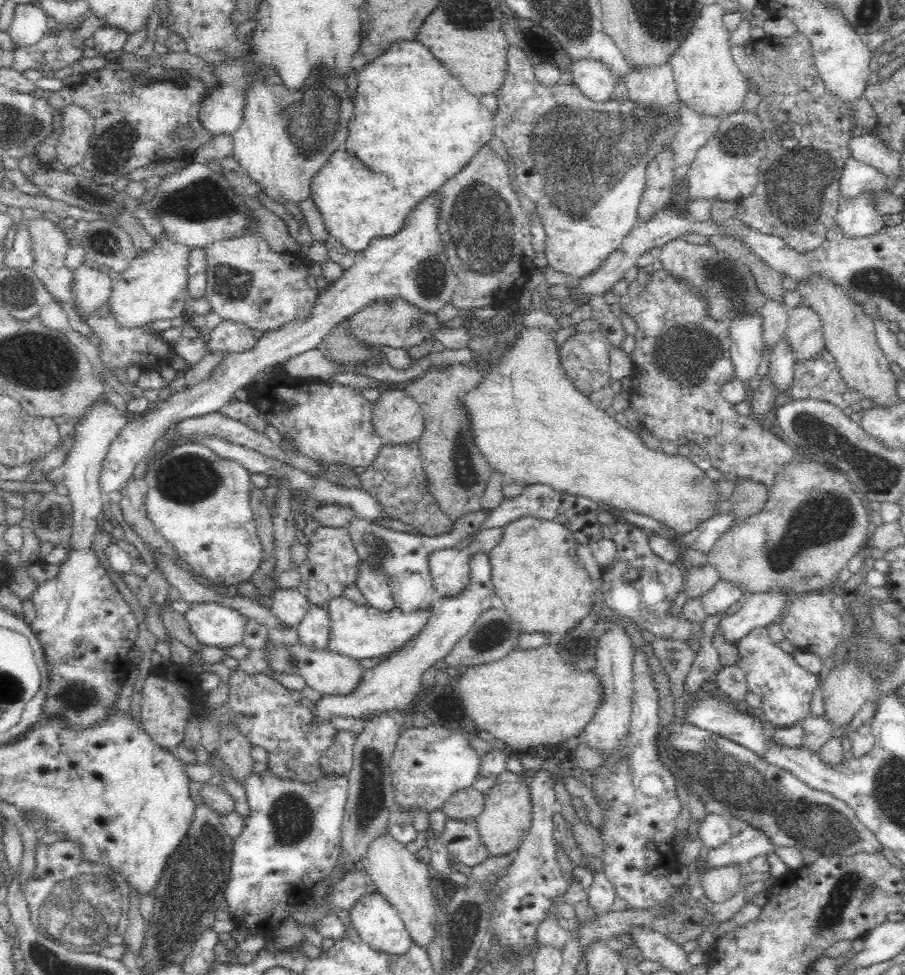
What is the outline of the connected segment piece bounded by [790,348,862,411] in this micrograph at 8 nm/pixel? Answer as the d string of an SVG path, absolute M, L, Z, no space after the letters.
M826 348L818 360L796 365L794 369L790 392L793 401L826 400L849 411L849 405L862 399L860 393L848 389L844 384Z

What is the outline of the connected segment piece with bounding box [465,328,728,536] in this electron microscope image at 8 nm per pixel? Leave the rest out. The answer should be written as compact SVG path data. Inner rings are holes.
M529 328L524 332L520 338L515 342L512 348L509 348L506 358L497 364L497 367L487 376L487 379L474 390L471 390L465 396L466 406L470 409L473 418L473 427L476 435L476 444L480 450L486 455L490 466L504 475L508 481L521 483L522 485L540 483L552 485L558 491L566 491L570 494L583 496L590 501L597 503L599 506L611 511L617 512L622 510L632 510L636 514L644 514L654 518L656 522L660 522L665 530L682 536L700 526L703 522L709 521L712 517L719 515L722 512L727 512L728 498L723 496L718 481L714 481L706 470L702 470L692 459L688 456L681 456L680 454L667 454L662 451L661 446L657 448L648 448L640 439L640 436L633 427L626 426L626 423L619 417L611 415L610 411L600 410L591 403L591 400L584 396L572 384L568 378L566 371L562 368L559 362L559 354L555 342L553 340L554 333L551 334L544 330Z

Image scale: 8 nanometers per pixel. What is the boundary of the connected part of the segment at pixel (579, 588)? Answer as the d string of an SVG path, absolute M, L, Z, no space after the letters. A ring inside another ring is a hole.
M524 517L516 522L511 522L505 527L503 539L498 545L491 551L490 559L492 559L492 581L496 588L496 601L500 608L504 610L505 614L517 625L517 629L521 634L538 634L544 636L551 643L557 640L566 638L568 632L576 630L580 623L586 616L593 614L594 602L592 597L594 596L597 584L590 579L588 572L583 568L582 563L577 558L578 542L575 539L574 533L563 524L552 522L549 520L540 520L534 517Z

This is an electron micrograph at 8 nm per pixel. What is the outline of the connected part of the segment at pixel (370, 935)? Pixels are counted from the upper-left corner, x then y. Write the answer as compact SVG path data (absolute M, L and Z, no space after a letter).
M376 890L361 896L352 907L349 916L350 924L356 928L360 938L378 953L394 955L397 958L406 954L415 943L398 911Z

